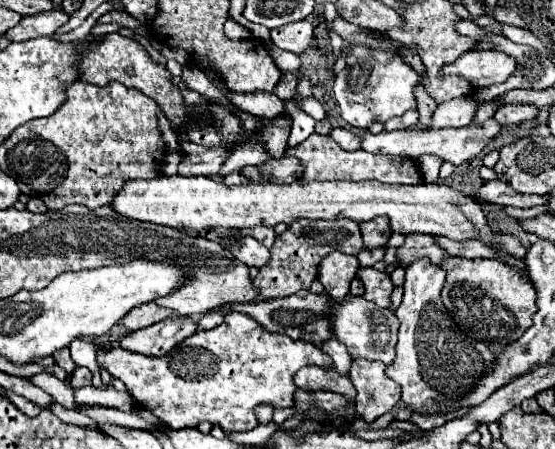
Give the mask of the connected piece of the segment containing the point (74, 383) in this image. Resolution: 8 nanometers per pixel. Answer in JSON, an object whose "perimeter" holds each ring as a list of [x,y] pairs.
{"perimeter":[[[77,367],[75,373],[73,373],[73,377],[71,377],[71,387],[73,389],[75,387],[83,387],[83,385],[91,383],[91,377],[93,377],[93,373],[87,367]]]}

